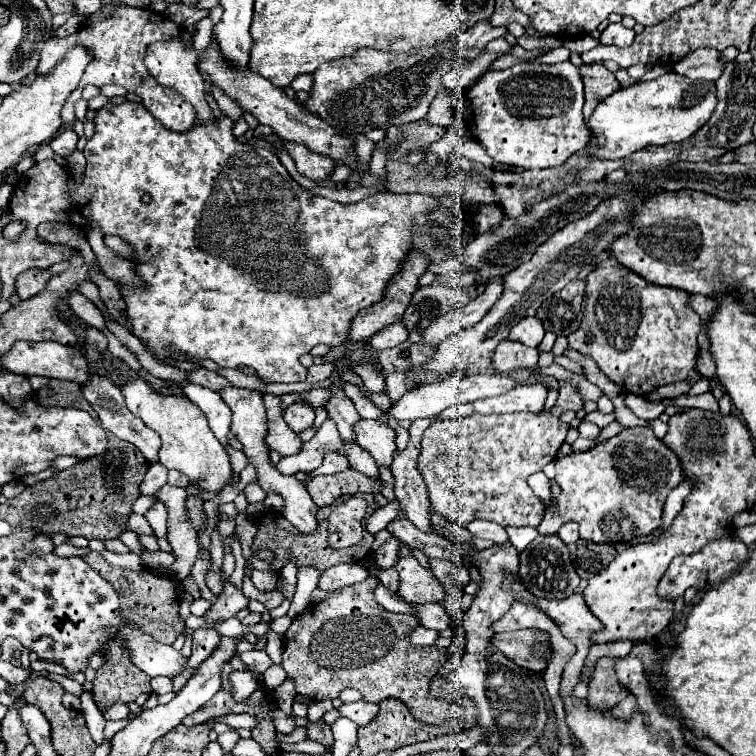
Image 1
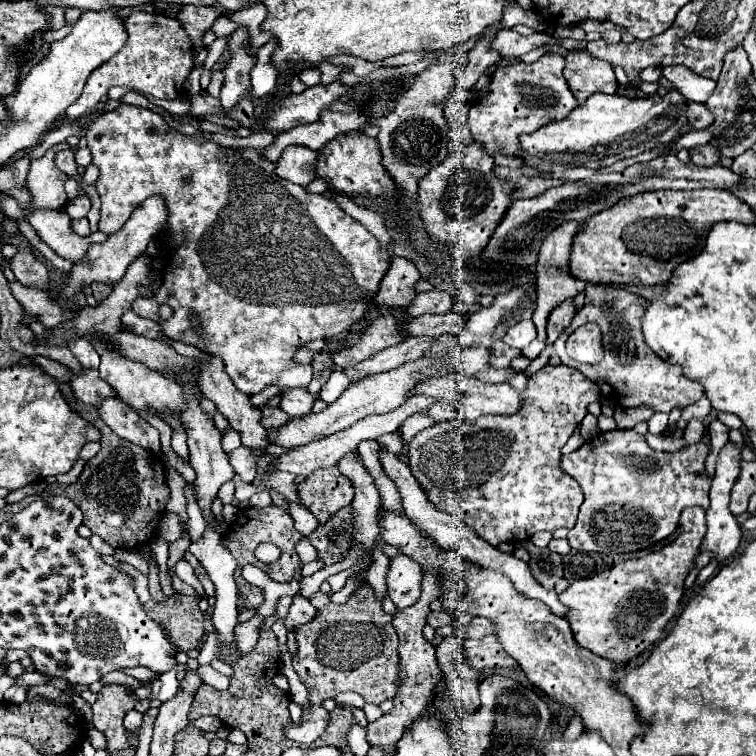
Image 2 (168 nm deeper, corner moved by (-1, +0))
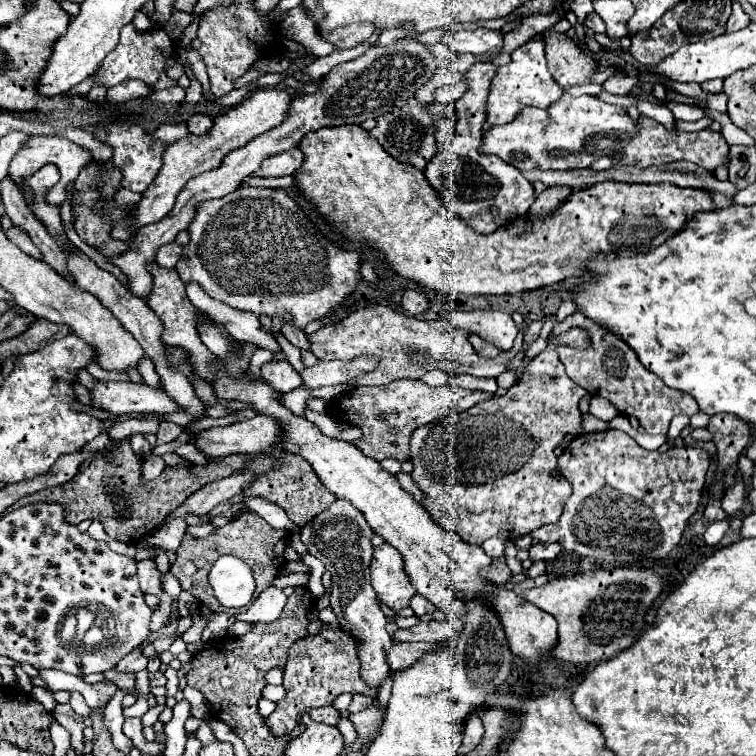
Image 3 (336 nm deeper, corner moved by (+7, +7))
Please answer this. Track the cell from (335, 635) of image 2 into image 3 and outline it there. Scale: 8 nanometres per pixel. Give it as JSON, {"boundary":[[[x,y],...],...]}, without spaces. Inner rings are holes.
{"boundary":[[[323,623],[321,631],[317,635],[307,635],[301,641],[295,641],[289,649],[289,659],[285,665],[283,675],[283,687],[287,691],[285,699],[277,703],[277,709],[265,719],[267,727],[273,735],[289,735],[297,725],[297,715],[313,709],[313,707],[325,707],[331,705],[333,699],[341,693],[359,693],[367,697],[377,697],[377,689],[369,687],[361,679],[361,663],[357,655],[359,641],[345,633],[341,627],[333,627],[329,623]]]}

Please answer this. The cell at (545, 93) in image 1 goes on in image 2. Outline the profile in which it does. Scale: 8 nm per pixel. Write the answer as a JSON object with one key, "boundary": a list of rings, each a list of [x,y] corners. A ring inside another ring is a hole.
{"boundary":[[[545,54],[533,64],[511,64],[495,70],[489,94],[471,106],[469,116],[469,130],[473,138],[483,144],[487,154],[495,156],[497,152],[505,152],[523,156],[517,138],[519,134],[535,132],[549,122],[563,120],[577,106],[577,100],[563,78],[563,66],[563,56]]]}

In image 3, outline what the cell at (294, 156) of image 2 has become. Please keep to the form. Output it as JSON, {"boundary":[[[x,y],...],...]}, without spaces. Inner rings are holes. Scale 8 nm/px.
{"boundary":[[[299,147],[289,149],[285,153],[267,157],[261,167],[255,171],[253,177],[283,177],[283,175],[293,175],[303,163],[303,153]]]}

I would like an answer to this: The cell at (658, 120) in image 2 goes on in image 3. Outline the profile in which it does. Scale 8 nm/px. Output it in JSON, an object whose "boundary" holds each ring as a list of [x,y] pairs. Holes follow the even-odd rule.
{"boundary":[[[563,95],[555,105],[545,109],[525,109],[515,121],[491,127],[483,137],[483,151],[499,155],[519,171],[533,169],[579,169],[589,167],[603,155],[621,151],[639,133],[639,121],[613,103],[605,103],[597,95],[571,97]]]}

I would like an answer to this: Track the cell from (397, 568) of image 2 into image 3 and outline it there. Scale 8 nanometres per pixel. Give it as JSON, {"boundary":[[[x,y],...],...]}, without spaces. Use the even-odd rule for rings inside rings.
{"boundary":[[[383,543],[373,553],[371,585],[377,597],[393,611],[409,607],[409,601],[415,595],[415,589],[403,569],[401,553],[389,543]]]}

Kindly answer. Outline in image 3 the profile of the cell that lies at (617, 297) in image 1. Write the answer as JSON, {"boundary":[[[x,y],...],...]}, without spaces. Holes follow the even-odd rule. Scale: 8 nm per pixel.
{"boundary":[[[575,311],[563,321],[559,321],[553,327],[551,337],[557,337],[559,333],[575,325],[585,327],[591,333],[591,343],[593,343],[591,349],[575,351],[571,347],[557,347],[557,353],[559,353],[561,363],[567,369],[567,375],[577,385],[587,389],[589,395],[605,397],[617,407],[619,413],[637,417],[647,433],[667,433],[667,427],[675,415],[695,415],[699,411],[697,401],[689,393],[667,387],[661,377],[657,377],[639,361],[637,353],[619,335],[605,329],[603,325],[597,325],[593,319],[583,317],[581,311]]]}

